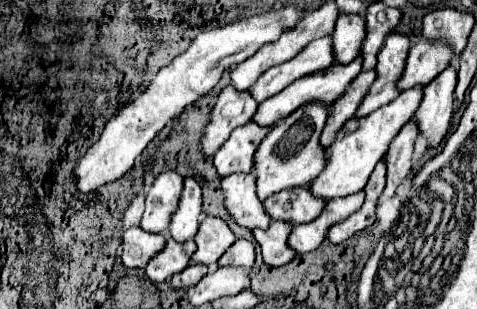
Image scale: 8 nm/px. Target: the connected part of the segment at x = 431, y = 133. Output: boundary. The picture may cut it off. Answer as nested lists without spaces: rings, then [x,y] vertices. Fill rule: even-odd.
[[[448,66],[436,76],[424,90],[424,100],[414,112],[420,134],[426,136],[428,146],[438,146],[450,126],[454,114],[454,88],[456,88],[456,70]]]

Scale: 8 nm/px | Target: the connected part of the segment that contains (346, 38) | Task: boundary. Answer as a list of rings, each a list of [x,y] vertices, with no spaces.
[[[340,14],[336,20],[336,28],[332,34],[332,46],[336,62],[348,64],[352,62],[366,40],[366,20],[364,14]]]

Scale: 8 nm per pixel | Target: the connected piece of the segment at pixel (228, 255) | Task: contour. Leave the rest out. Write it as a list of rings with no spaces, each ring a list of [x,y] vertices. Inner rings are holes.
[[[238,238],[218,260],[218,266],[242,266],[250,268],[250,262],[256,260],[256,250],[250,240]]]

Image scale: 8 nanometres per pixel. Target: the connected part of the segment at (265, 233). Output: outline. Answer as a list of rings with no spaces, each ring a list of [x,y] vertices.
[[[272,220],[268,230],[256,228],[252,232],[262,248],[262,258],[268,266],[284,266],[296,256],[296,250],[288,244],[290,232],[292,232],[292,224],[284,220]]]

